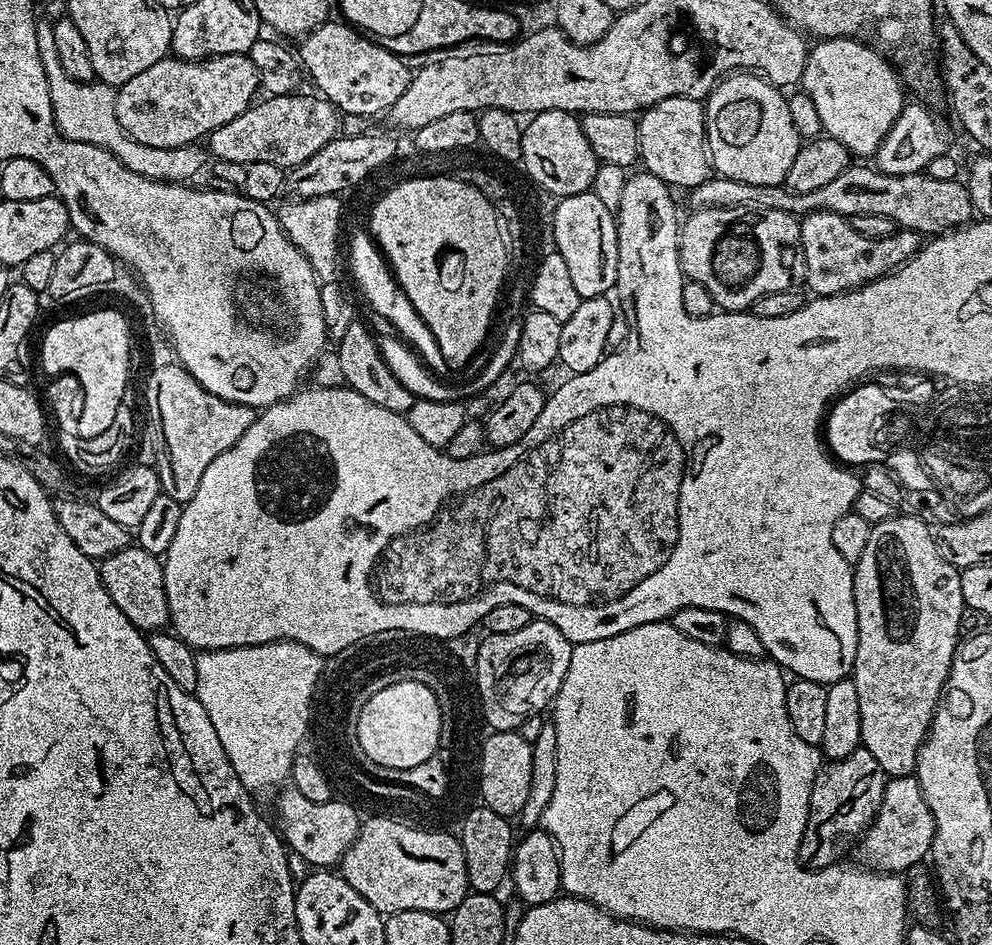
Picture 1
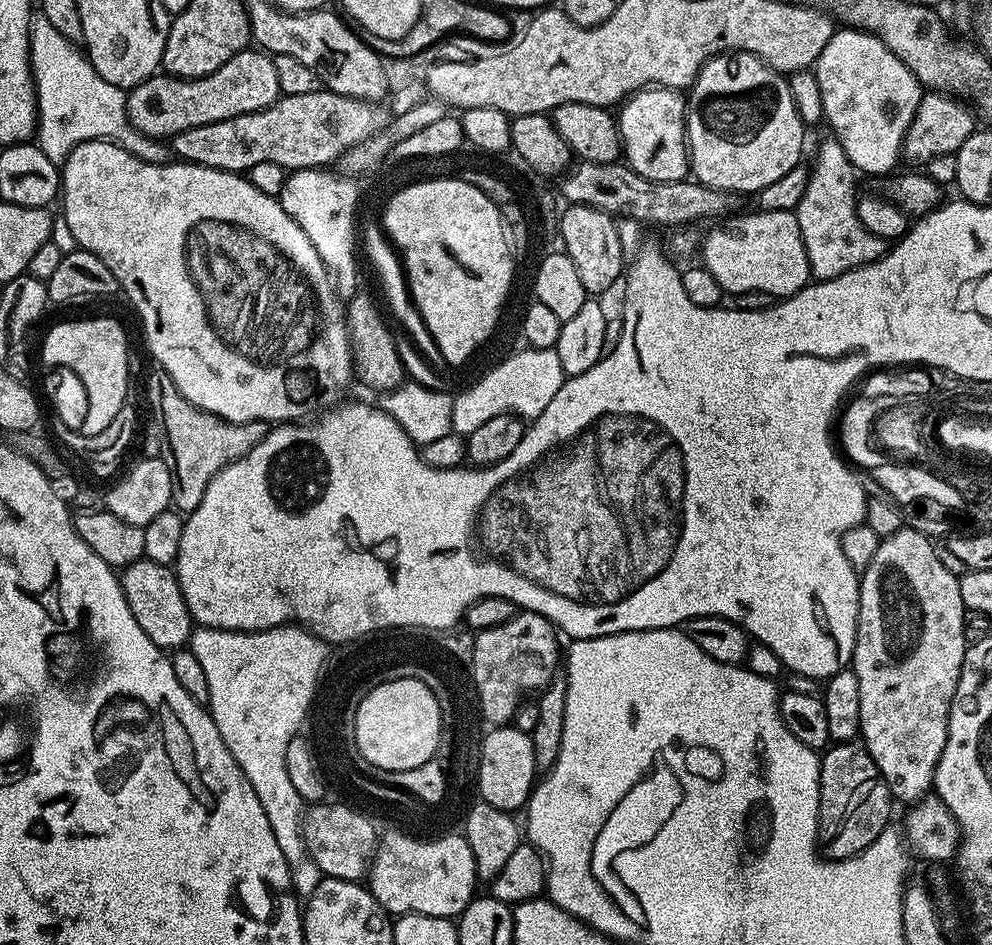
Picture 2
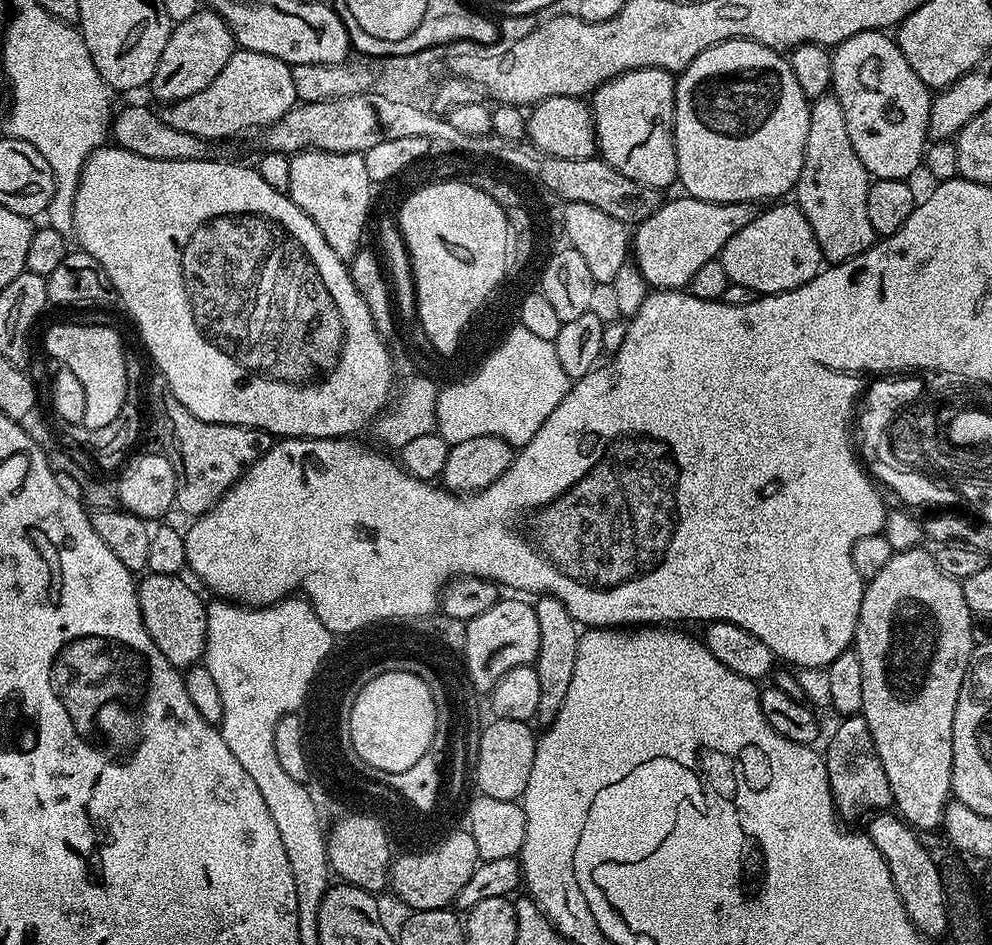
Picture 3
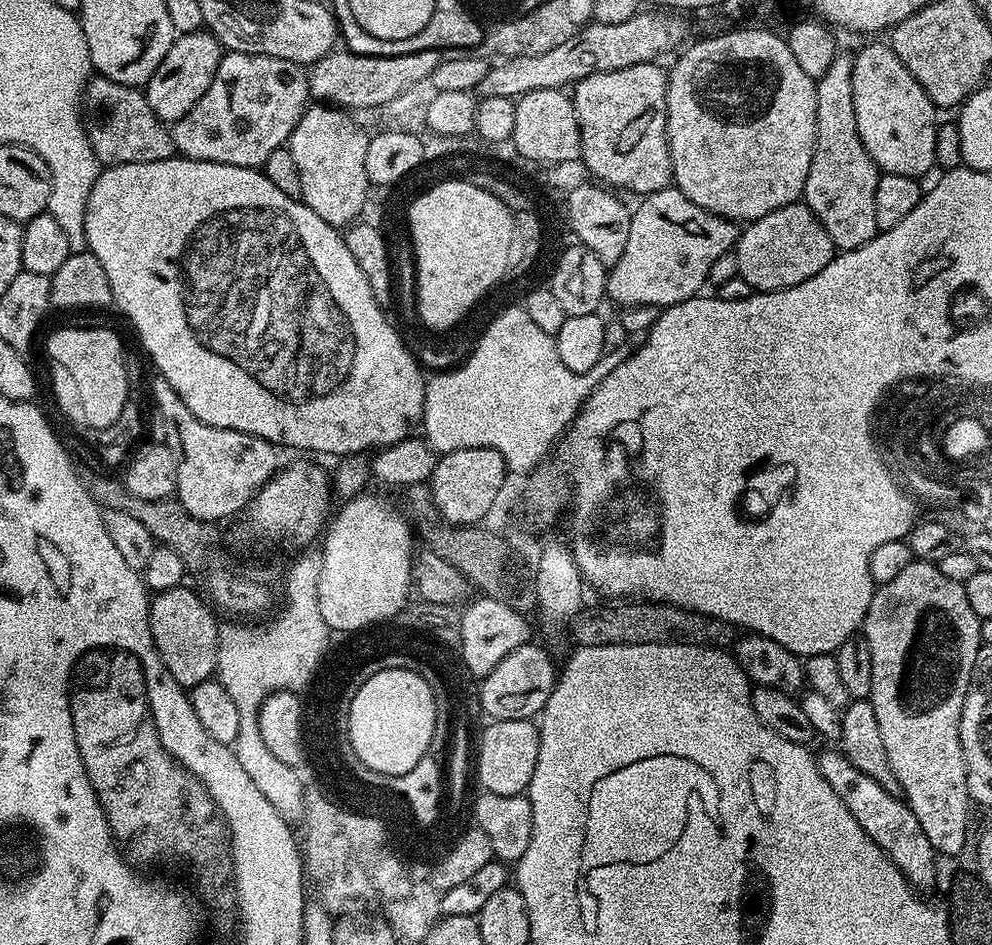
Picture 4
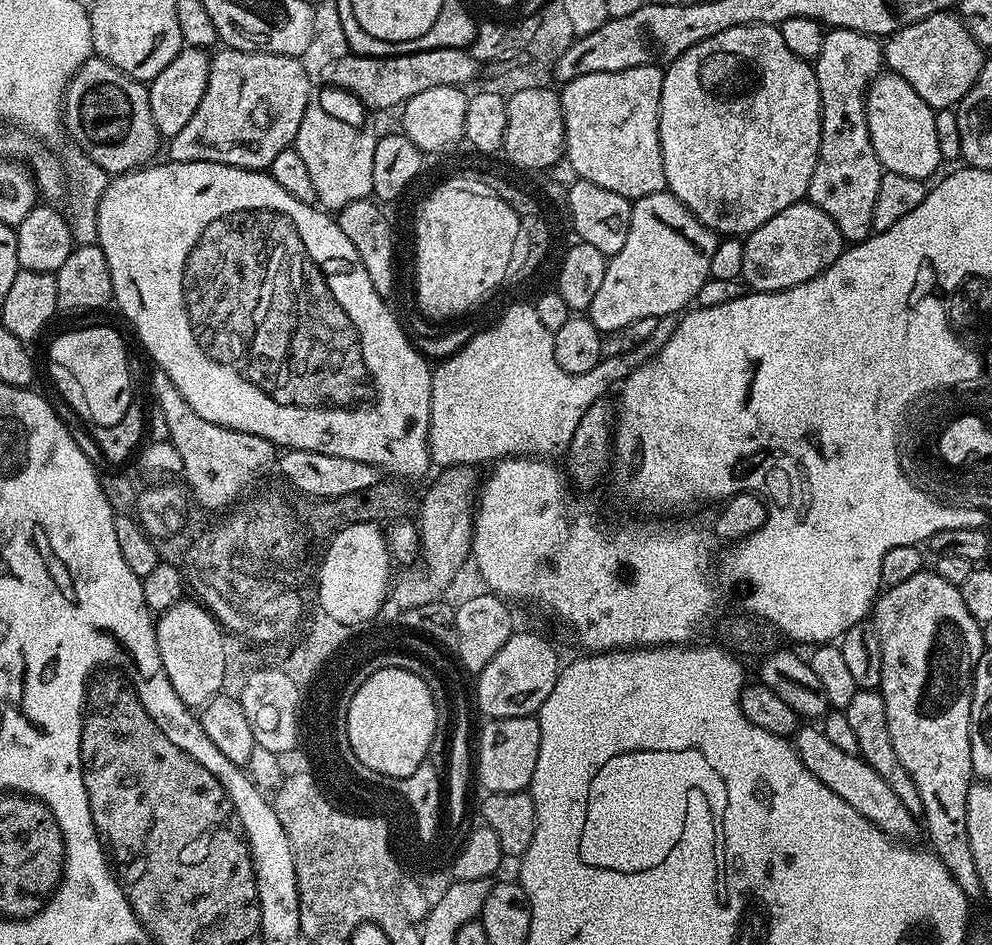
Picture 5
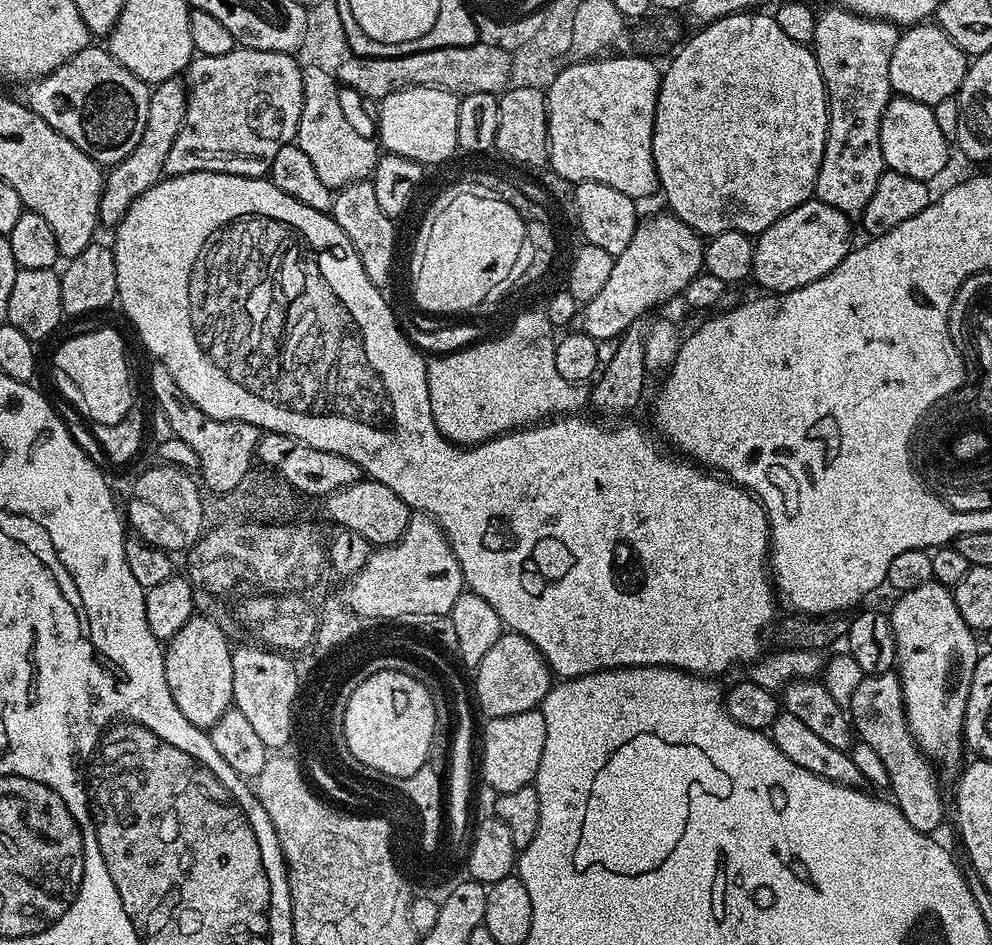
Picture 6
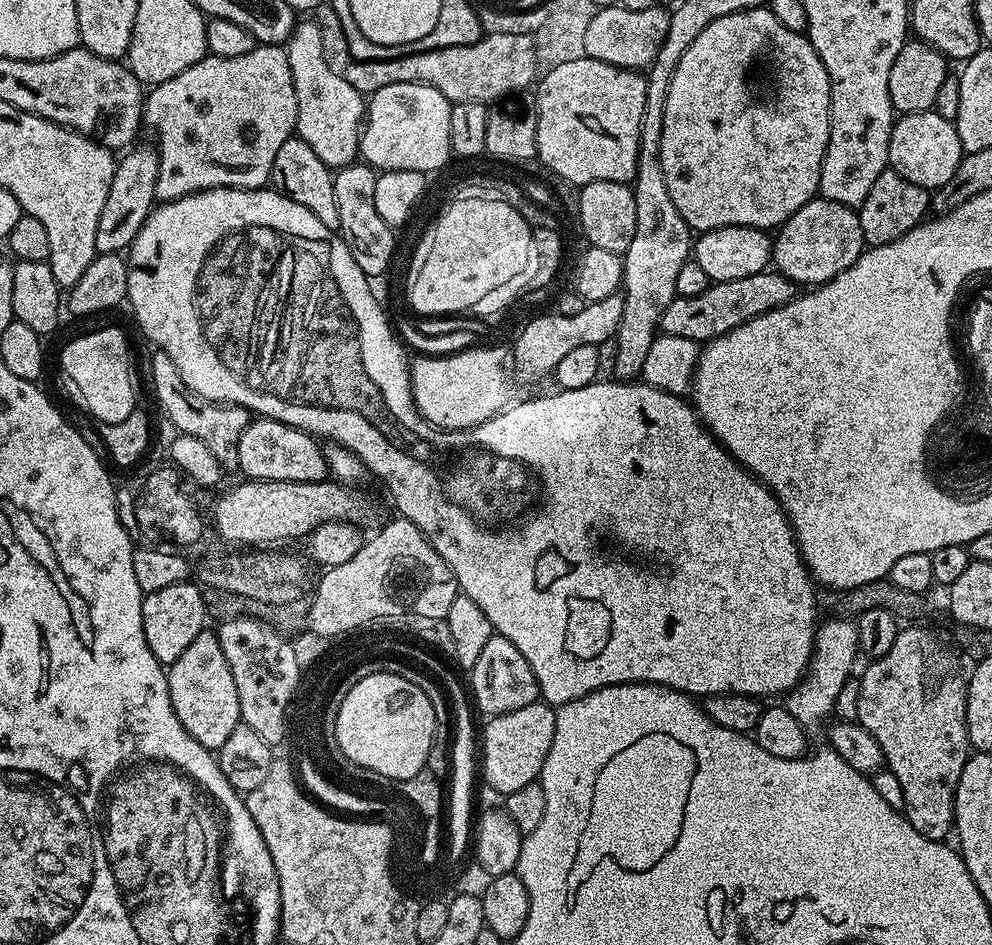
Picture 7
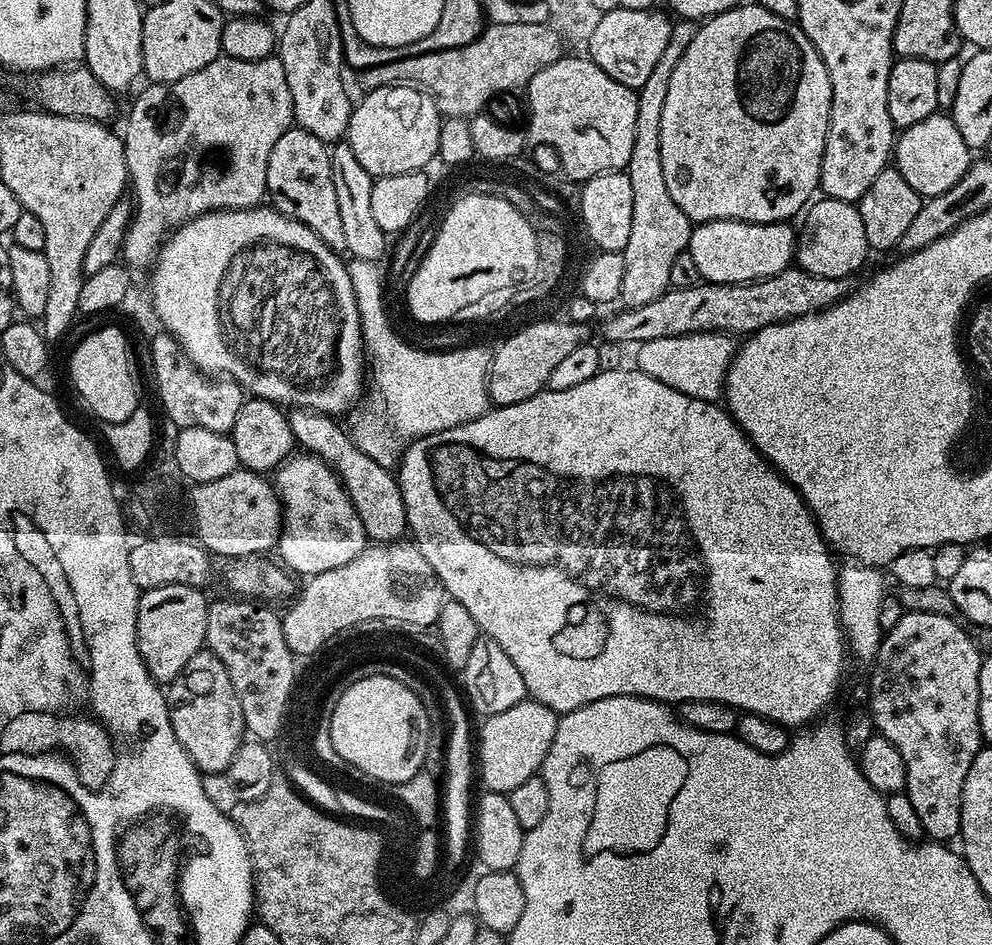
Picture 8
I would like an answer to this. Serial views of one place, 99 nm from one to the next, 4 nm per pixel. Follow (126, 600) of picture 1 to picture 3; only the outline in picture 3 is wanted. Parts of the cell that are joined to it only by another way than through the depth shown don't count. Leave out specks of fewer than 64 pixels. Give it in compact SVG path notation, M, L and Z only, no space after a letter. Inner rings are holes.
M148 572L137 583L138 606L142 622L158 650L176 668L187 670L203 657L206 646L206 600L203 600L180 576Z

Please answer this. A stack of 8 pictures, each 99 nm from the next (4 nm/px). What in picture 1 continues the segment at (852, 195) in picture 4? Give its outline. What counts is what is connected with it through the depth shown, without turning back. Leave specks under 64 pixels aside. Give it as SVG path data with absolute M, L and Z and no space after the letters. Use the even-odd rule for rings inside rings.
M810 212L800 220L800 249L804 255L803 283L808 283L809 293L816 296L833 296L848 292L852 288L861 288L871 280L880 276L888 276L901 268L911 256L922 246L922 236L919 232L897 230L886 238L866 238L854 230L851 219L839 216L833 212Z

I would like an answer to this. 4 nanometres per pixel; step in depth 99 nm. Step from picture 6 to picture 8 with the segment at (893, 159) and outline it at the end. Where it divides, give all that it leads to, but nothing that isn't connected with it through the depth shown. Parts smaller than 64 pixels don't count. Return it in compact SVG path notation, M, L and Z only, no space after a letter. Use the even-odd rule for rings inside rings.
M948 114L922 118L922 122L903 129L894 140L894 167L921 198L946 194L946 190L966 174L973 159L973 149L962 142L962 134L958 134L958 126Z

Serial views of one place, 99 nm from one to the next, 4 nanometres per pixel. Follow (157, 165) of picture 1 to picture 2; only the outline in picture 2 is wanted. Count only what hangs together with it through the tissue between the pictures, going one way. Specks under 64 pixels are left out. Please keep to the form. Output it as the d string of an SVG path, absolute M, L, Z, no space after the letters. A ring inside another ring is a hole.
M42 18L32 22L28 63L32 65L32 85L36 88L34 140L50 162L63 165L70 150L87 140L111 140L151 164L166 164L173 159L174 153L163 139L143 136L128 121L125 89L106 82L106 78L94 70L87 55L73 41L62 38L62 34Z

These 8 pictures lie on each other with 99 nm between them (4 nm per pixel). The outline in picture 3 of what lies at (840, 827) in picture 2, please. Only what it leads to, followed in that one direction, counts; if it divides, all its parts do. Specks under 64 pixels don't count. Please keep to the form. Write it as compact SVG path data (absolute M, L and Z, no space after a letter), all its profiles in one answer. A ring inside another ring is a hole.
M860 714L843 717L839 722L841 724L837 726L836 733L828 740L828 752L823 753L832 802L837 813L848 821L856 820L859 816L867 817L877 810L891 809L893 803L890 782L886 778L886 770L882 770L870 726L866 726L864 717Z

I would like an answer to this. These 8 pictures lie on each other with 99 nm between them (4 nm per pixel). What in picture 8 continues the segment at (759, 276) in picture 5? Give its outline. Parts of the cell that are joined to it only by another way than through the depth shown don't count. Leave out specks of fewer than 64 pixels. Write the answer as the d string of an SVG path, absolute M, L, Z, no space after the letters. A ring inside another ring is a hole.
M820 198L807 209L803 220L804 229L799 229L794 257L799 268L822 278L842 280L855 277L854 274L863 266L864 259L870 256L859 207L850 202Z

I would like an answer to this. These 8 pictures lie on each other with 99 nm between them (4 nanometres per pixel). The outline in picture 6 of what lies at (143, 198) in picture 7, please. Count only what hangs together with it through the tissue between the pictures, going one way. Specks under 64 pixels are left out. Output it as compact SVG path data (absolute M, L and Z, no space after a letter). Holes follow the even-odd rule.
M180 78L164 80L151 89L146 110L146 130L142 130L142 142L122 158L122 162L111 165L110 171L104 177L104 189L100 195L100 224L115 229L122 222L126 210L150 186L164 179L164 163L166 154L170 154L170 146L174 146L174 138L178 138L178 130L182 130L182 122L186 118L186 102L188 90L185 81Z

